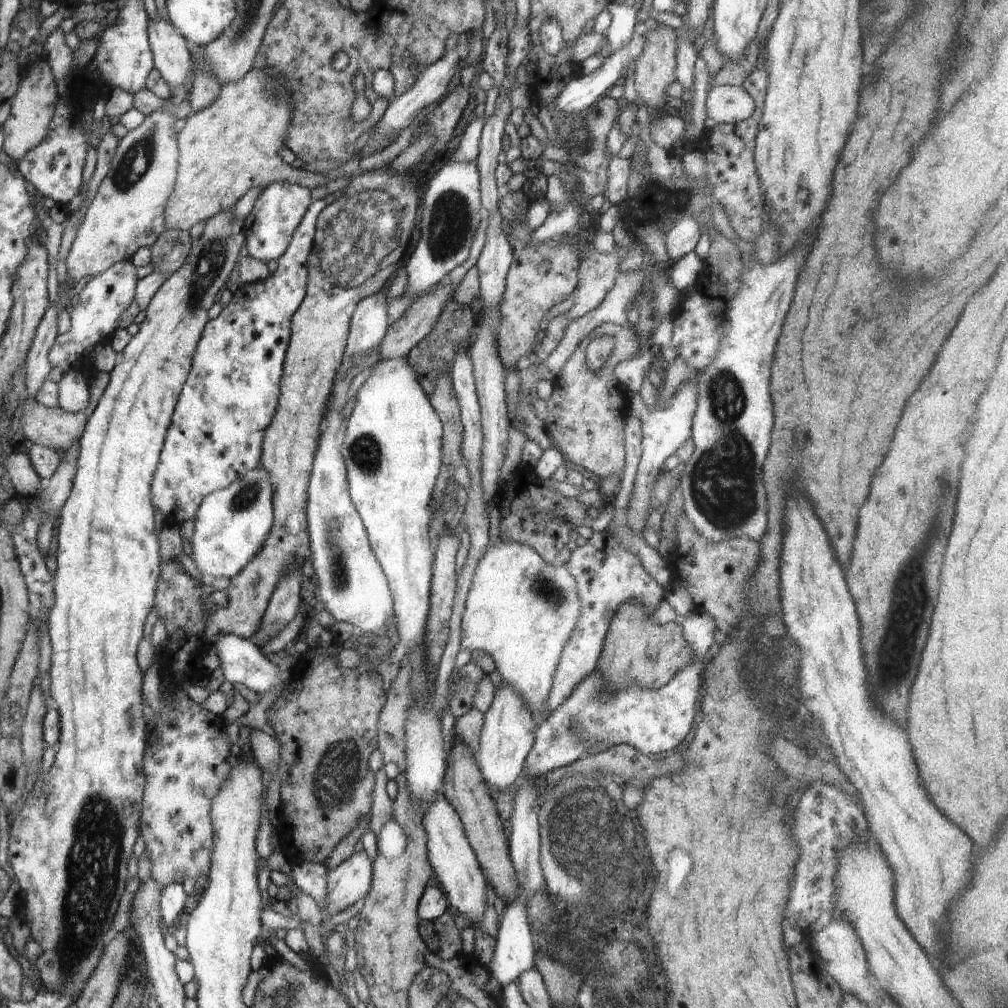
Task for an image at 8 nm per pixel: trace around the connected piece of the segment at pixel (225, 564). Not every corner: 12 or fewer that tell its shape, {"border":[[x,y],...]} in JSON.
{"border":[[261,464],[208,494],[192,560],[209,584],[232,581],[273,528]]}

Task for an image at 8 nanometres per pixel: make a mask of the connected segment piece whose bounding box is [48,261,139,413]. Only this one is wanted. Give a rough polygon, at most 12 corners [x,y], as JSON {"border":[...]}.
{"border":[[133,262],[90,278],[48,354],[58,407],[90,404],[95,350],[134,301]]}

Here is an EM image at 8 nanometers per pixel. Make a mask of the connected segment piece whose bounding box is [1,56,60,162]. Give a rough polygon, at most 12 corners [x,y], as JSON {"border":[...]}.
{"border":[[47,58],[29,63],[3,150],[19,162],[49,136],[60,98]]}

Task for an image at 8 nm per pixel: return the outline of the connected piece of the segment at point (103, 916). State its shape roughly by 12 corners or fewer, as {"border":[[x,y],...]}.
{"border":[[245,242],[161,285],[60,510],[40,796],[10,830],[42,989],[104,956],[140,834],[152,482]]}

